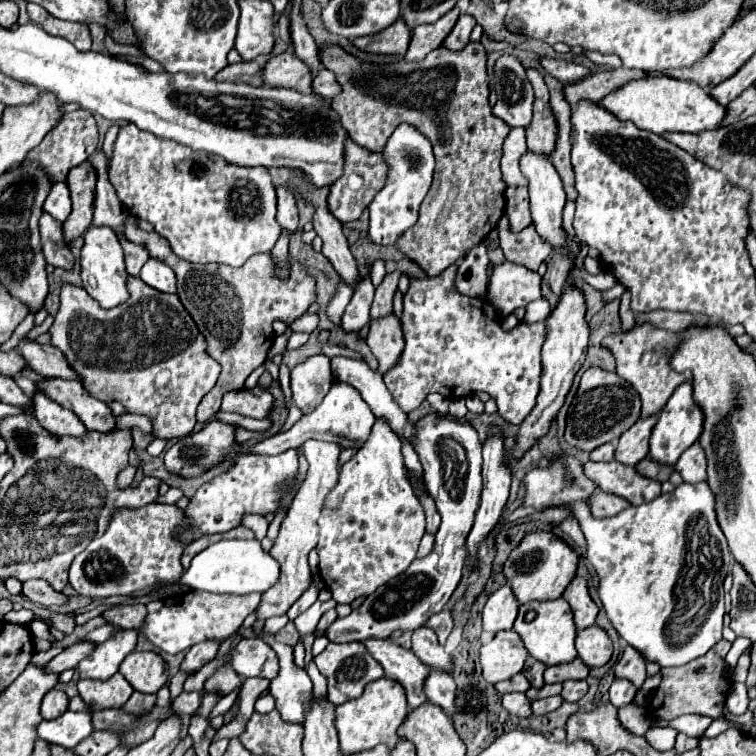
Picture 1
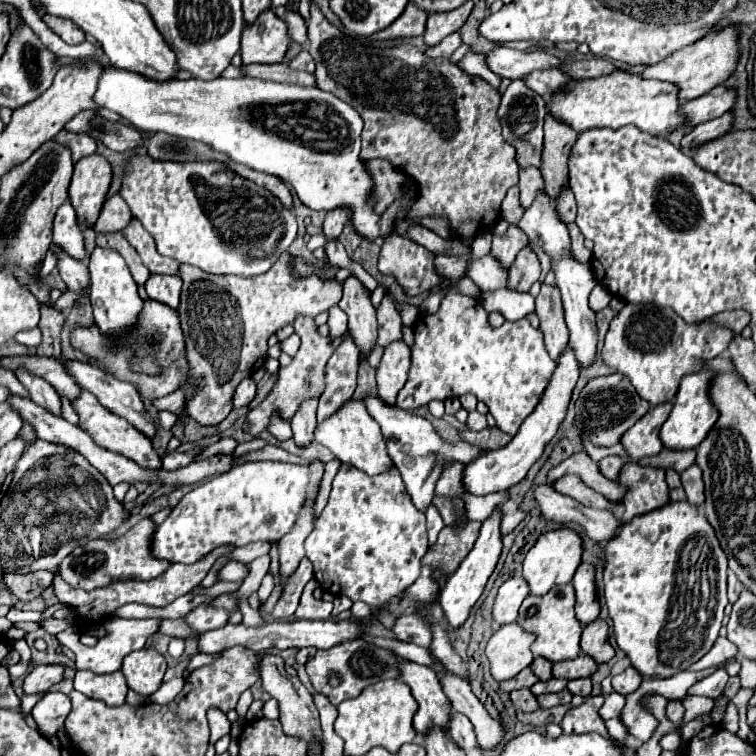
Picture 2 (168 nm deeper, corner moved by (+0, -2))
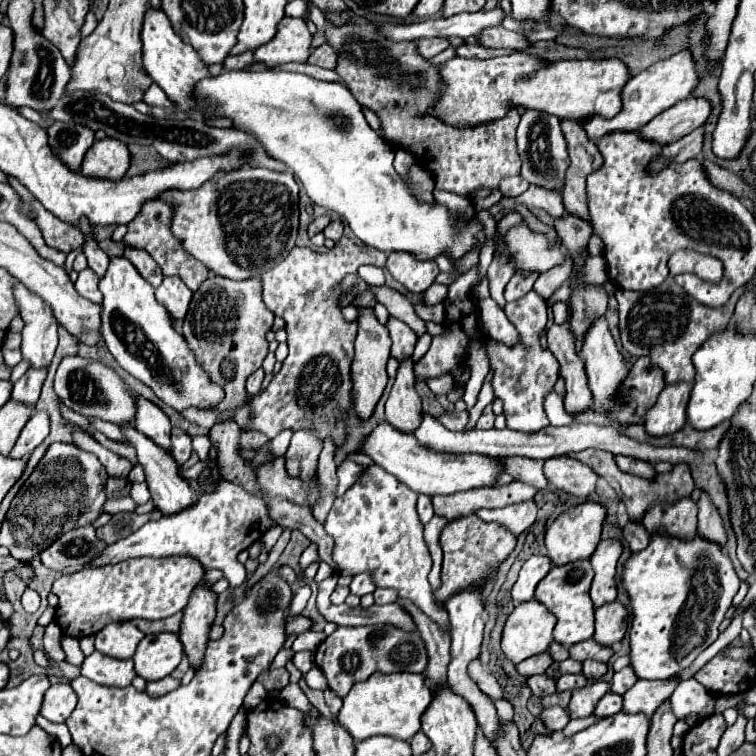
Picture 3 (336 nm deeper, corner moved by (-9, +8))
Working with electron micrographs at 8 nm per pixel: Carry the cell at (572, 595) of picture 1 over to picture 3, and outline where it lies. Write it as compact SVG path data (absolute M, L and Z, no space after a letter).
M601 540L597 550L591 556L591 564L595 570L595 578L591 584L591 600L595 608L609 604L617 598L617 562L623 552L621 540Z

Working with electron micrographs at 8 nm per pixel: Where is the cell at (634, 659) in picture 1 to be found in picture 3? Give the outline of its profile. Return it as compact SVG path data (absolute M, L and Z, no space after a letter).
M627 666L627 668L619 670L619 672L615 672L615 676L611 680L611 690L609 692L613 692L613 694L625 694L635 682L637 682L637 676L633 674L633 668Z

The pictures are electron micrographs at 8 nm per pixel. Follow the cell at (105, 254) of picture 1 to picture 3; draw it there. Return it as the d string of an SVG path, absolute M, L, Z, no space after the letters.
M111 258L111 264L107 268L107 274L99 282L99 290L103 292L103 326L101 334L109 348L109 352L115 356L119 366L127 370L131 376L141 380L145 386L149 386L157 398L161 398L167 406L171 406L177 412L183 412L187 408L199 408L199 410L213 410L223 400L223 388L211 382L211 378L205 374L201 364L195 360L193 350L187 346L181 332L173 328L173 320L163 304L157 302L155 290L143 276L137 272L137 268L127 258Z

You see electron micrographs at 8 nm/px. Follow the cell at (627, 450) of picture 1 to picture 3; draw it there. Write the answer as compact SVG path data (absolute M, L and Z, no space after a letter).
M693 382L667 384L655 406L645 414L645 430L653 436L673 434L685 426L685 404L689 402L689 392Z

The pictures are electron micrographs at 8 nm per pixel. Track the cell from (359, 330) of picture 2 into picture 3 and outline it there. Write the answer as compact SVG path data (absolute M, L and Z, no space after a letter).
M359 308L359 334L355 338L355 358L351 364L351 376L353 376L353 408L357 418L367 420L371 418L385 386L387 386L387 360L389 360L389 348L391 348L391 340L389 340L389 332L385 326L381 326L377 322L377 318L373 316L371 308Z

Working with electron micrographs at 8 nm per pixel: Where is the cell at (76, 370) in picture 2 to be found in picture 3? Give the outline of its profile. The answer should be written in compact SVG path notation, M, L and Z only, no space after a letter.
M143 396L137 398L137 430L149 436L157 446L171 452L171 422L163 414L161 408L157 408L153 402L145 400Z

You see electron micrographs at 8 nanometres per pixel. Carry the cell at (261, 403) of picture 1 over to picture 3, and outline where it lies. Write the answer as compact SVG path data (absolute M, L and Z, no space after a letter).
M259 368L259 370L255 370L249 378L247 378L247 392L251 394L251 396L255 396L255 394L259 394L259 390L261 390L261 382L263 382L263 368Z

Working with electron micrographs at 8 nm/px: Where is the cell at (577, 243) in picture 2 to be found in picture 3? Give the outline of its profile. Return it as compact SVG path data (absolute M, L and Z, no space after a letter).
M571 256L565 258L563 266L556 266L544 274L539 275L534 283L533 289L547 300L558 288L569 278L573 270Z

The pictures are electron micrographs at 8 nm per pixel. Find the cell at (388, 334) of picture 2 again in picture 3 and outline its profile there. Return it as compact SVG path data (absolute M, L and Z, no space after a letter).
M389 318L387 322L387 330L391 334L391 340L393 340L393 346L391 346L391 356L395 360L405 360L405 358L411 358L413 356L413 348L415 348L415 342L417 342L417 336L415 332L405 326L405 322L397 320L397 318Z

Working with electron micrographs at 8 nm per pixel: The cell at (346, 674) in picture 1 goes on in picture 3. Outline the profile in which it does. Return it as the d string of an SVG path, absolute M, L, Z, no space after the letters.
M373 624L373 626L347 626L337 628L331 636L327 636L315 652L315 664L327 676L329 688L337 696L347 696L351 686L367 680L373 672L425 672L427 668L427 650L421 634L401 632L401 628L393 628L391 624Z

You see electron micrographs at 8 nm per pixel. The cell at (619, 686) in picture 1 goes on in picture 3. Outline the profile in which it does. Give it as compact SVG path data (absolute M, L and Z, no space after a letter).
M607 692L607 694L597 702L597 706L595 706L595 710L593 710L593 716L607 718L607 716L613 716L613 714L621 712L621 700L623 700L621 696Z

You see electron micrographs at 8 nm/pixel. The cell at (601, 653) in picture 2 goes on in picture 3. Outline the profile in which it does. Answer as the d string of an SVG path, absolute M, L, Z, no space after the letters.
M611 602L595 610L593 638L603 646L617 646L627 632L627 608L621 602Z

